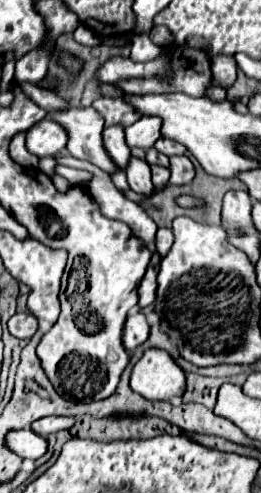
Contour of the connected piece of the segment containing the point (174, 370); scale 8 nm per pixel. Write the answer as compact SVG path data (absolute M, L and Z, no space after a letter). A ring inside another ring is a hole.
M149 348L131 370L131 388L149 400L175 400L185 392L185 372L165 350Z

